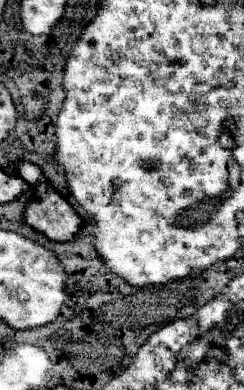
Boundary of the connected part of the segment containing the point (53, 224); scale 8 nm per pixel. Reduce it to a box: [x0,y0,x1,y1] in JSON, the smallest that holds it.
[18,161,82,241]

